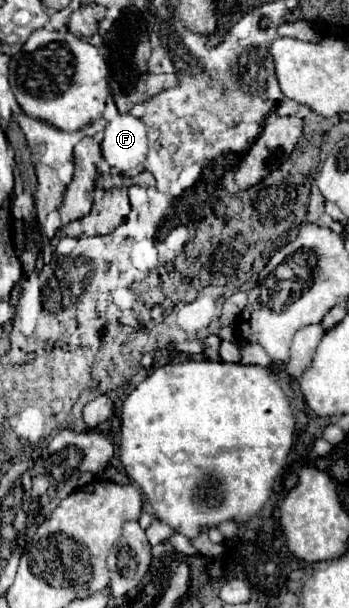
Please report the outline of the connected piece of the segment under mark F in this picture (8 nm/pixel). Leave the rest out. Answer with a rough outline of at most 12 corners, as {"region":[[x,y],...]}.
{"region":[[121,114],[92,138],[119,172],[147,156],[147,128]]}

